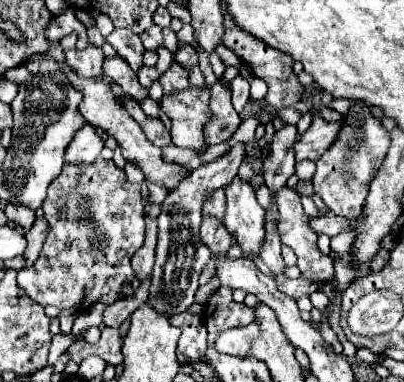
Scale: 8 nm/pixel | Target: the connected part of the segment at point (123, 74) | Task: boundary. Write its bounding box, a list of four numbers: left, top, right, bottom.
[104,57,148,101]

